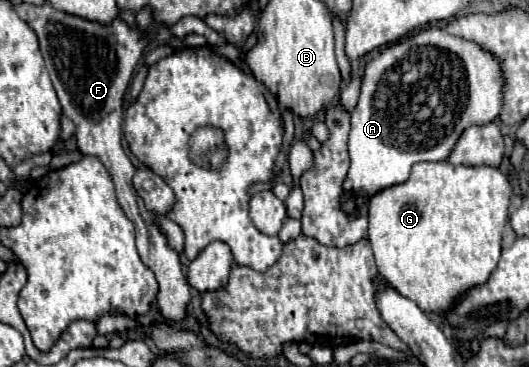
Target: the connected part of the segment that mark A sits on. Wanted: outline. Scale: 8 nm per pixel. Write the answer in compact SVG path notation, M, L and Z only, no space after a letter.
M423 29L417 35L399 41L379 57L375 57L363 75L361 97L351 113L351 133L349 133L349 157L351 167L345 181L349 195L345 197L343 209L353 209L353 191L371 197L373 193L403 183L409 179L411 167L421 161L445 161L453 149L459 135L471 125L483 125L493 121L501 111L501 69L497 59L483 51L477 43L453 37L441 29Z

